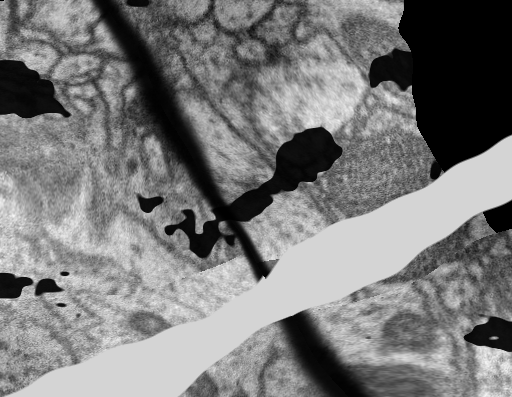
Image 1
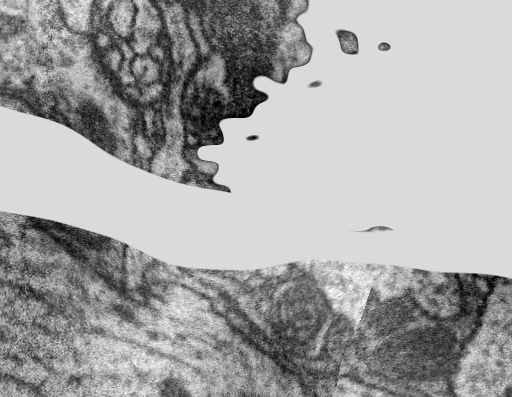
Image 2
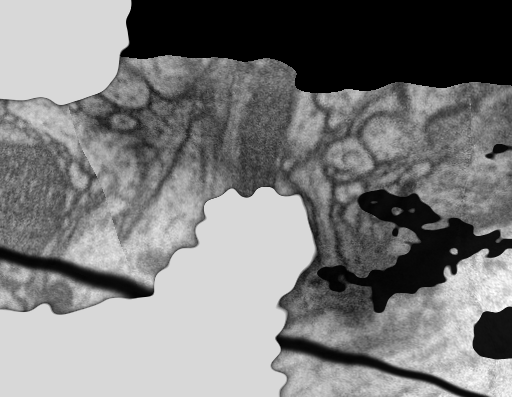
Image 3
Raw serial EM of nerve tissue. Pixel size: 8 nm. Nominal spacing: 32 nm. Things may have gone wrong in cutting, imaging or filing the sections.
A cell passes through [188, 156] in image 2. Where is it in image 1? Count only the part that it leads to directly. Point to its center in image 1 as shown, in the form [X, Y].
[154, 152]

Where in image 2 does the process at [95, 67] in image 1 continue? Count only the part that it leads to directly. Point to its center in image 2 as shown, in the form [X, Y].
[148, 29]

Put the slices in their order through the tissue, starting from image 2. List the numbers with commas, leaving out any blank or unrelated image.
2, 3, 1

